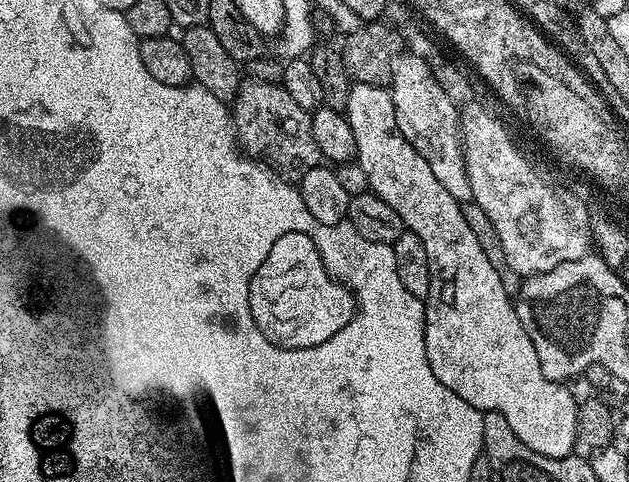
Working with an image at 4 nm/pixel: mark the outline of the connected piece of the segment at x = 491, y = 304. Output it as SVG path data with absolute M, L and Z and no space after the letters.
M360 84L357 88L357 104L359 100L359 120L357 119L357 135L359 138L359 155L357 162L367 175L367 186L385 202L397 210L404 229L421 238L427 255L429 266L429 294L425 298L423 313L425 314L425 350L429 358L429 366L433 370L436 381L445 386L453 394L465 398L470 407L484 412L499 412L509 422L513 434L525 442L537 454L545 454L549 458L565 458L575 450L575 435L579 421L579 404L573 393L567 389L566 383L545 378L545 370L541 370L541 362L537 360L537 350L525 334L525 326L521 326L521 318L517 318L515 300L501 286L501 278L497 278L497 270L485 258L485 250L481 250L481 242L469 230L469 222L465 222L463 205L456 202L453 194L437 182L433 170L429 170L429 162L421 158L421 154L411 145L411 141L399 129L397 114L393 106L393 98L386 87L374 88L372 84Z

